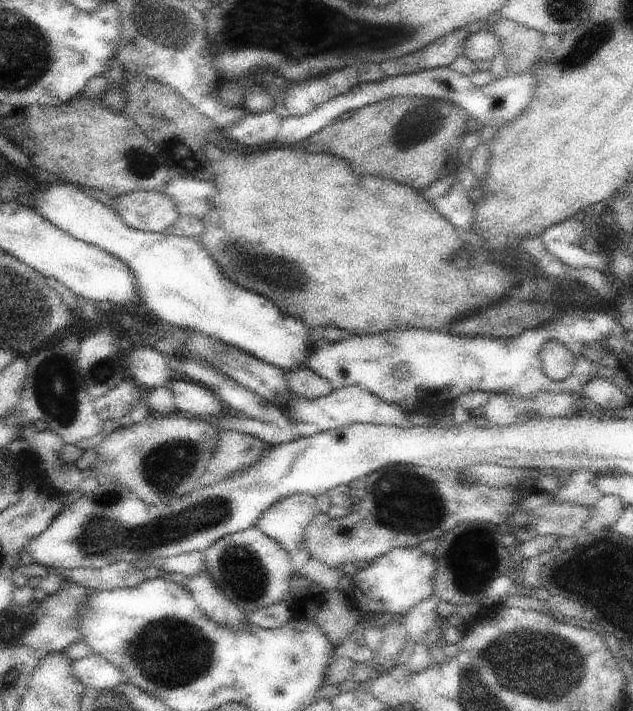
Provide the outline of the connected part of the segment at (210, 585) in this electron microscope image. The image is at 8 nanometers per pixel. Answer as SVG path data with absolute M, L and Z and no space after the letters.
M206 567L202 568L198 576L186 577L185 587L190 591L198 606L220 626L242 630L244 626L250 624L246 612L226 598L222 590L214 584Z

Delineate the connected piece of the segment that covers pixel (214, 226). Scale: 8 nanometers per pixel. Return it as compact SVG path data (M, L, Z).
M208 142L204 148L210 168L214 172L214 186L218 190L216 198L212 200L212 210L202 216L204 222L204 234L201 236L202 246L208 250L208 254L212 256L212 260L220 266L222 274L226 278L230 278L232 282L240 284L246 290L253 290L256 294L269 298L278 310L284 314L298 318L300 322L304 322L311 331L322 330L324 326L338 326L342 330L350 330L356 336L368 336L368 334L382 334L398 328L424 328L429 331L445 330L452 326L454 320L474 314L478 310L490 308L494 304L498 304L504 294L511 290L515 283L515 276L512 270L508 270L502 264L496 264L496 260L492 258L482 258L476 256L476 264L480 268L474 266L466 266L464 270L460 270L454 264L452 254L458 254L464 250L464 242L458 236L458 231L453 224L450 224L434 206L432 201L426 200L422 193L412 190L410 186L394 182L392 178L386 176L358 176L354 174L350 164L343 158L328 153L310 154L306 149L288 147L287 148L266 148L256 150L251 154L244 153L241 149L226 151L219 144Z

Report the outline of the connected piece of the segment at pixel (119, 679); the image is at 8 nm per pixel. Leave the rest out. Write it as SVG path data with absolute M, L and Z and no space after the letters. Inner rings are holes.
M92 653L90 656L73 662L72 672L85 687L94 690L110 690L119 684L128 682L122 668L114 666L100 654Z

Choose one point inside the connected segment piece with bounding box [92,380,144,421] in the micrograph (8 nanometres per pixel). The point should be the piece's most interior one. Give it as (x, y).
(120, 400)

